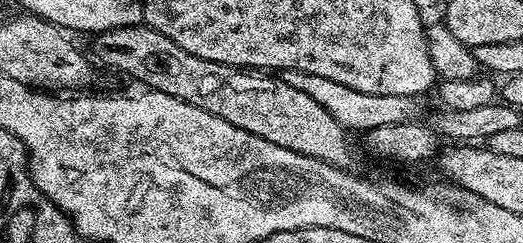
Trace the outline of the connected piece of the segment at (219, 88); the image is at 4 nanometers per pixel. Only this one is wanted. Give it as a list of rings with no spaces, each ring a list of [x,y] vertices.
[[[142,22],[135,26],[119,26],[115,30],[96,33],[93,48],[97,56],[109,68],[138,80],[138,85],[146,89],[171,94],[191,106],[199,106],[207,110],[207,114],[215,114],[215,118],[223,118],[223,122],[231,122],[231,126],[239,126],[241,130],[247,130],[259,138],[267,138],[267,142],[275,142],[275,146],[283,146],[283,150],[295,150],[299,154],[307,154],[311,158],[319,158],[328,164],[334,164],[337,168],[348,169],[353,160],[353,144],[350,133],[319,106],[319,102],[295,86],[287,86],[280,75],[262,74],[257,70],[232,68],[219,62],[207,62],[207,58],[195,58],[195,54],[187,54],[183,46],[175,46],[167,34],[159,34],[159,30],[150,28]]]

